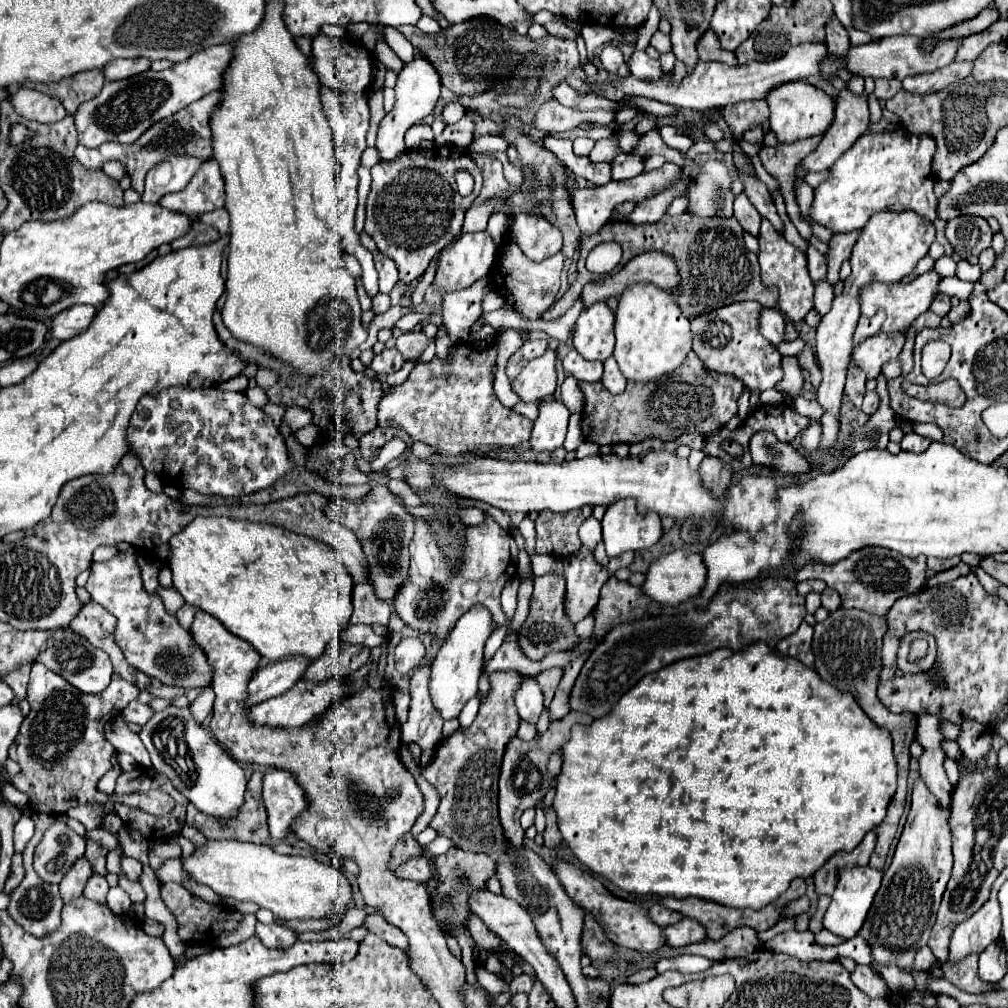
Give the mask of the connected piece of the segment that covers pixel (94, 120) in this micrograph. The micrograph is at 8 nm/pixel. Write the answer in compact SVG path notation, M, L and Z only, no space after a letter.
M221 44L215 48L205 48L203 52L191 56L191 60L175 64L167 70L161 72L147 70L127 80L107 82L101 94L95 100L81 104L79 112L75 114L75 124L79 128L79 144L97 148L103 142L111 140L119 144L135 142L157 120L173 116L175 112L187 108L191 102L203 98L205 94L219 90L223 86L223 74L229 68L233 56L235 46Z

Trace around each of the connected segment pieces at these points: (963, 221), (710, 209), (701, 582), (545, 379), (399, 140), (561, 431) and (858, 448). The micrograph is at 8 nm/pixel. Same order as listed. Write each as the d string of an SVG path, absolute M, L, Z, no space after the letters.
M957 216L947 220L945 236L959 258L969 258L991 246L993 232L985 218Z
M709 160L703 164L701 174L693 180L689 188L689 210L699 214L699 216L733 216L733 192L731 192L731 182L733 174L717 160Z
M675 550L667 556L661 556L655 560L647 572L647 580L643 584L643 590L647 596L659 604L669 604L669 606L681 606L687 604L689 598L697 598L699 592L703 592L707 582L707 566L701 558L701 554L689 552L689 550Z
M547 350L543 356L531 360L523 372L515 378L513 390L521 396L523 402L539 402L539 398L553 394L557 388L557 354Z
M415 52L415 60L405 64L403 70L399 72L397 86L395 86L395 94L397 94L395 106L383 118L379 134L377 134L377 150L381 152L381 162L393 160L395 156L399 156L399 152L405 152L405 142L403 142L405 132L413 124L421 122L425 116L429 116L433 112L433 108L435 108L435 104L439 100L439 92L441 92L441 76L439 76L439 72L435 70L435 66L421 52Z
M561 400L541 402L539 404L539 418L535 420L533 434L531 434L531 450L535 452L553 452L563 446L565 432L567 432L569 410Z
M882 372L876 378L876 381L876 392L881 396L881 402L879 402L877 412L867 420L867 424L851 434L851 438L853 438L851 452L853 454L869 450L869 448L885 448L887 442L889 442L889 430L893 430L897 426L895 412L893 412L893 408L889 404L887 380Z

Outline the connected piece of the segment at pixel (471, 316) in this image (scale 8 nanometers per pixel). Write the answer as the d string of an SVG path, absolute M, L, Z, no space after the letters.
M483 278L463 292L451 292L451 296L443 296L443 324L453 344L467 342L469 328L481 316L483 298L491 290L495 290L491 278Z

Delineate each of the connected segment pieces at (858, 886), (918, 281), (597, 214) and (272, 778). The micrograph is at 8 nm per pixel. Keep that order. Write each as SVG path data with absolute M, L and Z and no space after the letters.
M855 866L855 868L849 868L849 870L843 870L839 872L839 882L837 882L837 888L833 892L833 900L825 912L825 918L823 918L823 928L831 930L833 934L837 936L843 936L843 938L853 938L859 928L863 926L863 920L871 908L871 902L881 886L881 880L883 880L883 870L877 870L877 868L871 868L871 866Z
M931 268L929 272L917 276L915 280L911 280L909 284L905 282L895 282L895 284L881 284L881 282L875 282L875 284L867 284L863 286L863 292L861 292L861 314L871 318L877 314L879 308L885 310L887 318L883 322L883 332L905 332L909 328L909 324L923 312L927 312L933 304L933 300L939 296L937 288L939 288L939 282L943 278L937 274L935 268Z
M665 162L663 168L657 168L657 170L639 174L639 176L635 176L631 180L609 182L605 186L587 186L587 188L581 188L581 190L571 192L571 200L573 200L573 208L575 208L575 216L577 216L577 224L579 224L581 232L585 236L597 234L603 228L603 224L609 222L609 216L611 216L611 210L615 208L615 204L621 204L621 202L641 204L643 200L649 200L649 198L657 196L659 192L663 192L663 190L671 188L673 184L677 184L681 180L679 174L681 174L681 168L677 164Z
M271 770L263 776L263 802L273 838L285 838L291 830L293 816L307 806L303 790L283 770Z

